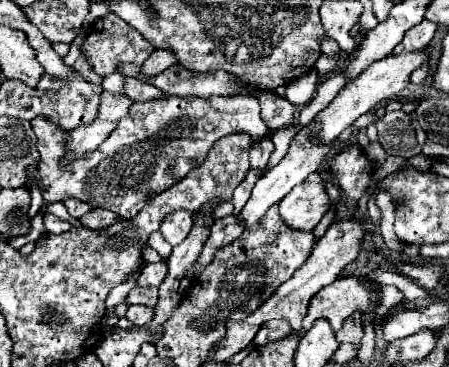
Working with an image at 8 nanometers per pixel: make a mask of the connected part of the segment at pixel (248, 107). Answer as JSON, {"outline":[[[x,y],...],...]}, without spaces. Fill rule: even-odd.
{"outline":[[[169,96],[163,100],[133,102],[129,114],[121,118],[121,124],[95,152],[85,154],[67,168],[59,168],[65,144],[63,130],[45,118],[35,118],[31,124],[41,152],[39,166],[45,188],[41,212],[45,212],[45,204],[63,202],[67,196],[73,196],[93,208],[117,212],[121,218],[133,218],[145,206],[147,198],[171,188],[185,178],[189,170],[201,166],[209,148],[219,138],[233,132],[247,132],[259,138],[269,132],[257,96],[211,96],[207,100]]]}

